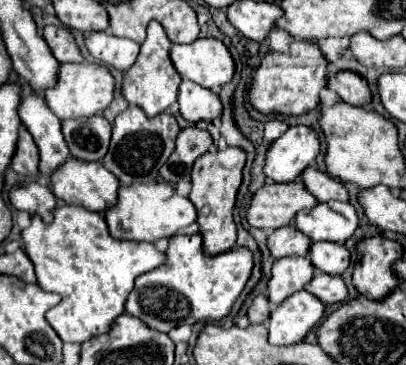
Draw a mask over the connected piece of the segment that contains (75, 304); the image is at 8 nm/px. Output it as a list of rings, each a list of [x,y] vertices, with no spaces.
[[[58,205],[52,223],[32,217],[32,225],[22,231],[22,241],[26,255],[36,267],[38,285],[62,297],[62,301],[46,313],[46,319],[64,343],[84,343],[108,333],[112,323],[124,313],[126,299],[134,289],[134,279],[156,269],[166,257],[154,243],[114,239],[108,233],[104,215],[82,209],[80,205]]]

